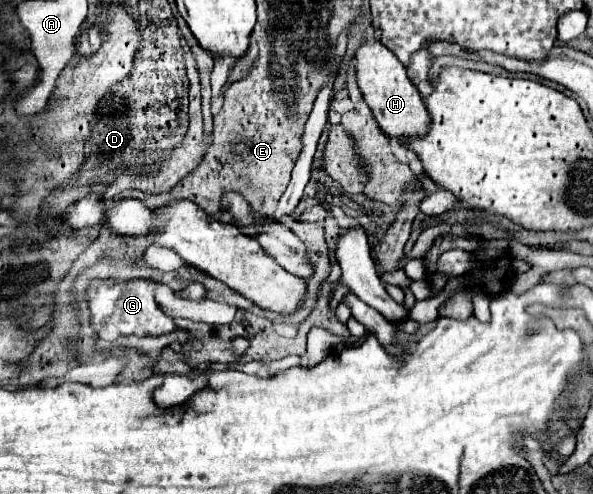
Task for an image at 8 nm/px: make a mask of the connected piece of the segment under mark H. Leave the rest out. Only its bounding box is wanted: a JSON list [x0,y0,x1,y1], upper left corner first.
[354,41,430,139]

